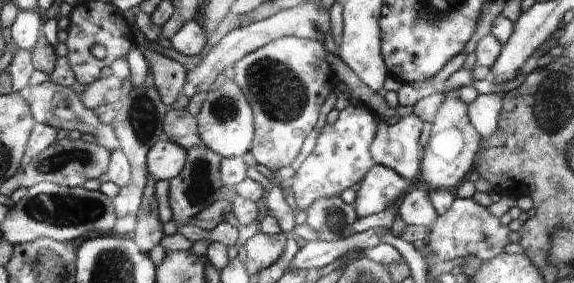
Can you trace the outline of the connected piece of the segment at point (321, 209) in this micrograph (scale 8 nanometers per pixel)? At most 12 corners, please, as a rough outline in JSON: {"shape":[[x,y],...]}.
{"shape":[[340,197],[320,199],[306,211],[318,240],[354,235],[355,207]]}

